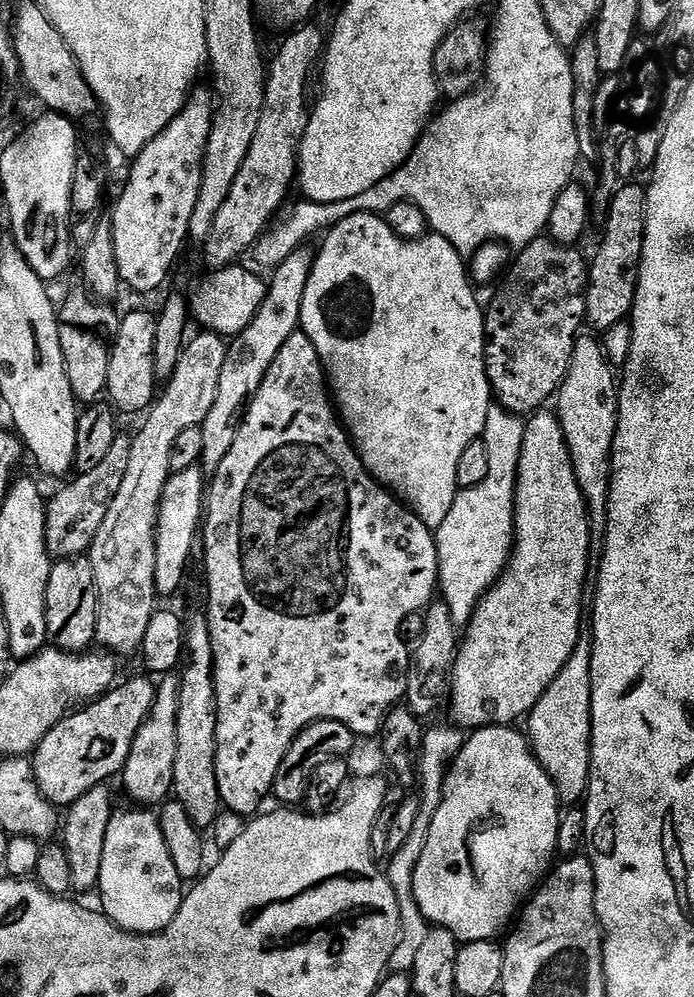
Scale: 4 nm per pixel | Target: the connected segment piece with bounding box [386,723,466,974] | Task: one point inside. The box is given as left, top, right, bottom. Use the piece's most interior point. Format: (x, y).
(438, 751)

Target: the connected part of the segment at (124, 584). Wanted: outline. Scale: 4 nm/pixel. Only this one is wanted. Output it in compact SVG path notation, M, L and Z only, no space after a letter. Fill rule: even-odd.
M207 330L193 335L184 345L182 358L178 358L178 366L172 377L166 382L160 401L143 417L144 425L132 436L130 450L130 467L126 469L126 482L122 482L118 494L114 494L114 502L110 502L110 510L98 534L94 534L92 548L88 551L88 561L94 566L94 582L98 594L98 614L96 615L96 644L117 657L136 656L142 646L142 638L146 638L146 629L150 627L150 618L157 612L158 593L156 590L156 524L160 521L160 503L169 476L173 470L170 466L170 450L174 450L174 442L182 435L182 430L199 428L206 414L210 414L210 406L214 406L214 398L218 398L218 381L222 379L222 366L226 363L229 341L216 332Z

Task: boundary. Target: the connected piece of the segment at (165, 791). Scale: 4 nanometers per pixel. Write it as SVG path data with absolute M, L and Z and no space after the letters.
M168 674L159 681L154 698L154 706L142 722L138 734L134 738L134 746L130 746L130 758L126 758L126 766L122 773L124 788L133 796L140 806L160 806L173 795L174 758L178 754L178 694L180 678L176 674Z

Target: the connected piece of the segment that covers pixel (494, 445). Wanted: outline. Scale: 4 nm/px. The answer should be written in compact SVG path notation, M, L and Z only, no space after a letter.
M493 406L488 412L484 435L482 437L490 457L490 470L486 473L486 482L457 491L454 506L446 514L446 522L434 529L436 553L440 563L439 595L450 608L450 618L457 626L467 626L477 604L491 588L496 585L500 575L508 566L512 556L512 545L516 538L516 479L518 478L518 458L522 454L525 421L505 408Z

